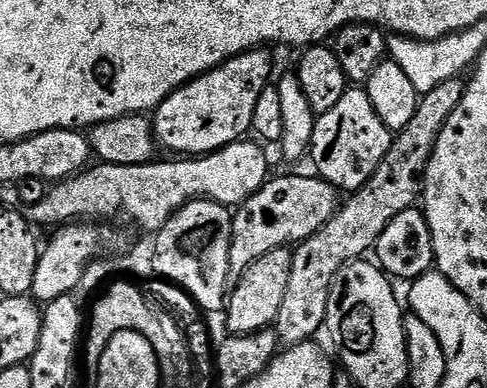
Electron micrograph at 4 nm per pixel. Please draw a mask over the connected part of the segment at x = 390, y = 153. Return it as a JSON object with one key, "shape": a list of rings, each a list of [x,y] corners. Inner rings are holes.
{"shape":[[[458,77],[443,81],[432,91],[422,94],[415,115],[407,127],[393,135],[393,143],[387,149],[383,161],[379,161],[379,169],[375,169],[372,177],[358,191],[346,198],[349,199],[346,203],[344,200],[340,204],[327,225],[320,227],[309,239],[296,244],[287,293],[284,294],[283,305],[275,322],[278,340],[286,348],[310,342],[317,337],[313,335],[322,334],[327,317],[328,295],[338,273],[353,260],[368,256],[376,248],[383,229],[391,225],[391,217],[399,217],[403,209],[414,206],[422,198],[427,165],[443,125],[447,125],[451,113],[455,113],[463,101],[466,86],[466,80]]]}

